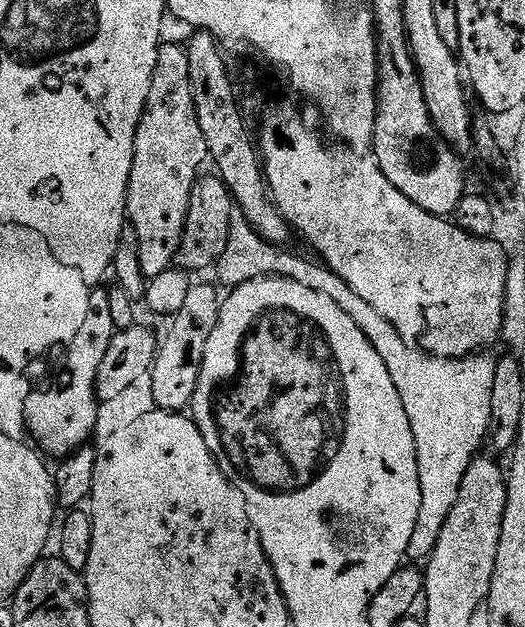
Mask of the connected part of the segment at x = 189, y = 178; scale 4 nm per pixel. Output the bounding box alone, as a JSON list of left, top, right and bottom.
[125,42,209,280]

